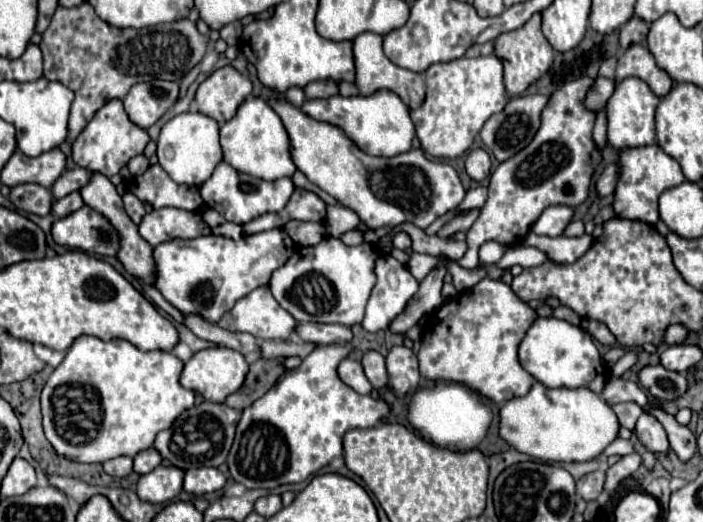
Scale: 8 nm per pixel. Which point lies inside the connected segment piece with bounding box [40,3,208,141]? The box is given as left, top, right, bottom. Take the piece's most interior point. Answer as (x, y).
(98, 62)

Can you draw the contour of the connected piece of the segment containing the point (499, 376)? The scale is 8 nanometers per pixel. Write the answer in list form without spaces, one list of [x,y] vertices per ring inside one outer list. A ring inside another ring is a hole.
[[[482,279],[478,285],[446,301],[434,315],[436,321],[426,327],[418,351],[420,375],[424,379],[462,383],[494,403],[528,393],[534,377],[518,361],[518,343],[536,319],[536,311],[510,285],[500,279]],[[434,333],[438,333],[436,339],[432,339]]]

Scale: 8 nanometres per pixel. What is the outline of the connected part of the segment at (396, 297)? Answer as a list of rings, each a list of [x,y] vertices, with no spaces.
[[[380,255],[374,263],[376,285],[366,305],[362,327],[366,331],[380,331],[404,309],[408,299],[418,291],[418,281],[392,255]]]

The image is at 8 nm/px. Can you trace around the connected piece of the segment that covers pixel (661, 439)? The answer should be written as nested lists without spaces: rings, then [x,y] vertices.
[[[642,413],[640,419],[638,419],[636,437],[652,453],[666,455],[670,451],[670,441],[664,433],[664,427],[654,417],[648,417],[648,413]]]

